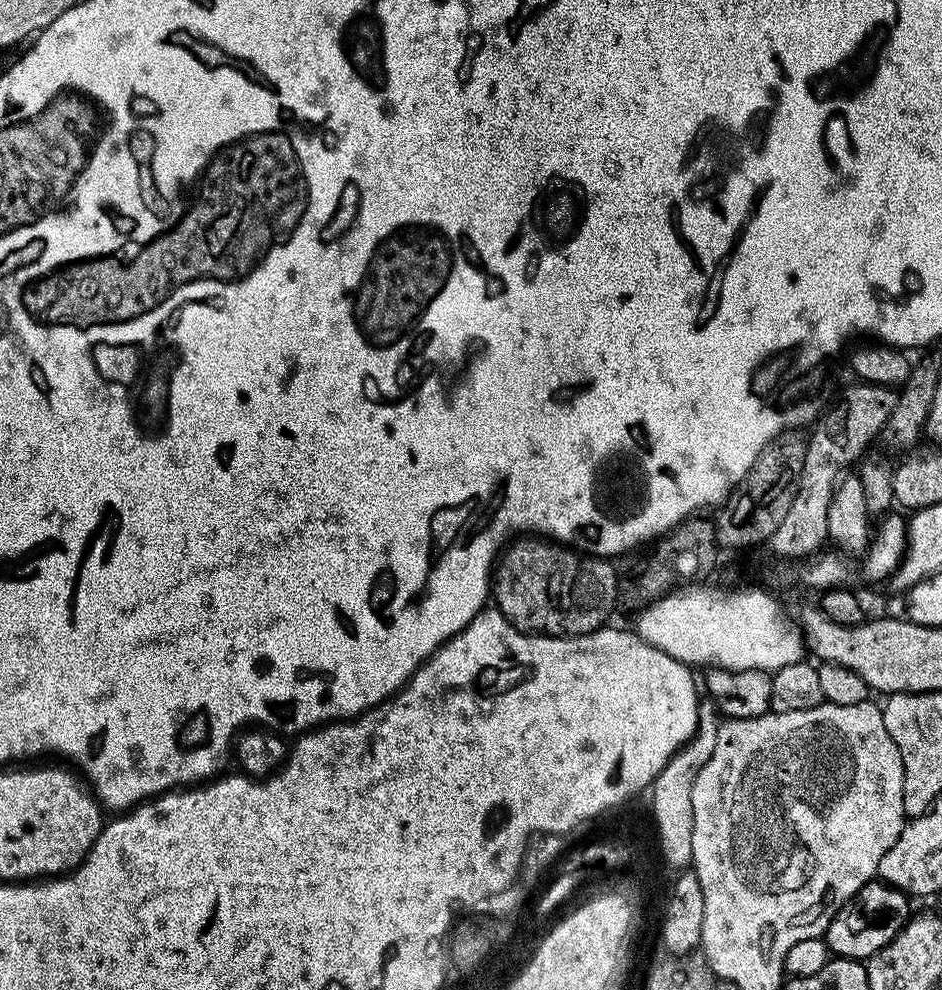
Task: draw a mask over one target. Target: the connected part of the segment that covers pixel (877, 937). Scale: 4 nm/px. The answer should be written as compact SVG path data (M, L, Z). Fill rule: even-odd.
M876 878L862 886L859 894L847 900L830 922L826 933L829 953L836 958L864 962L876 952L881 952L908 923L908 900L910 901L909 893Z

